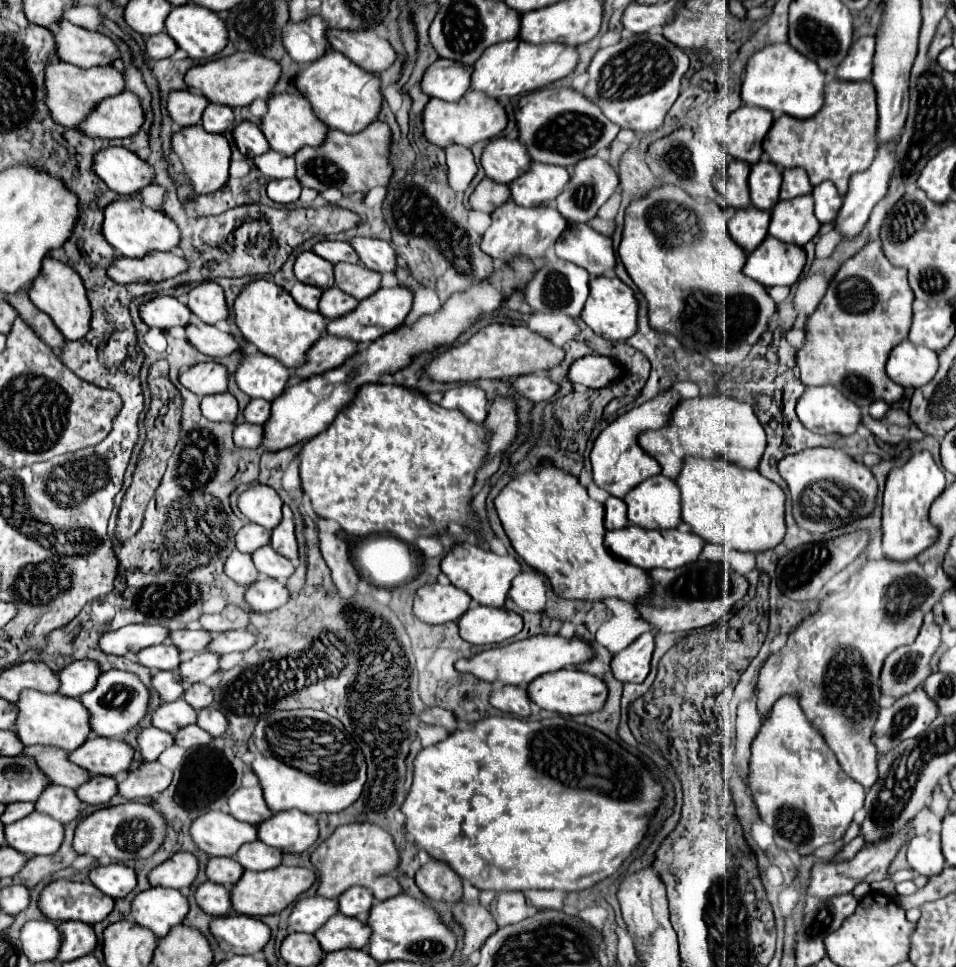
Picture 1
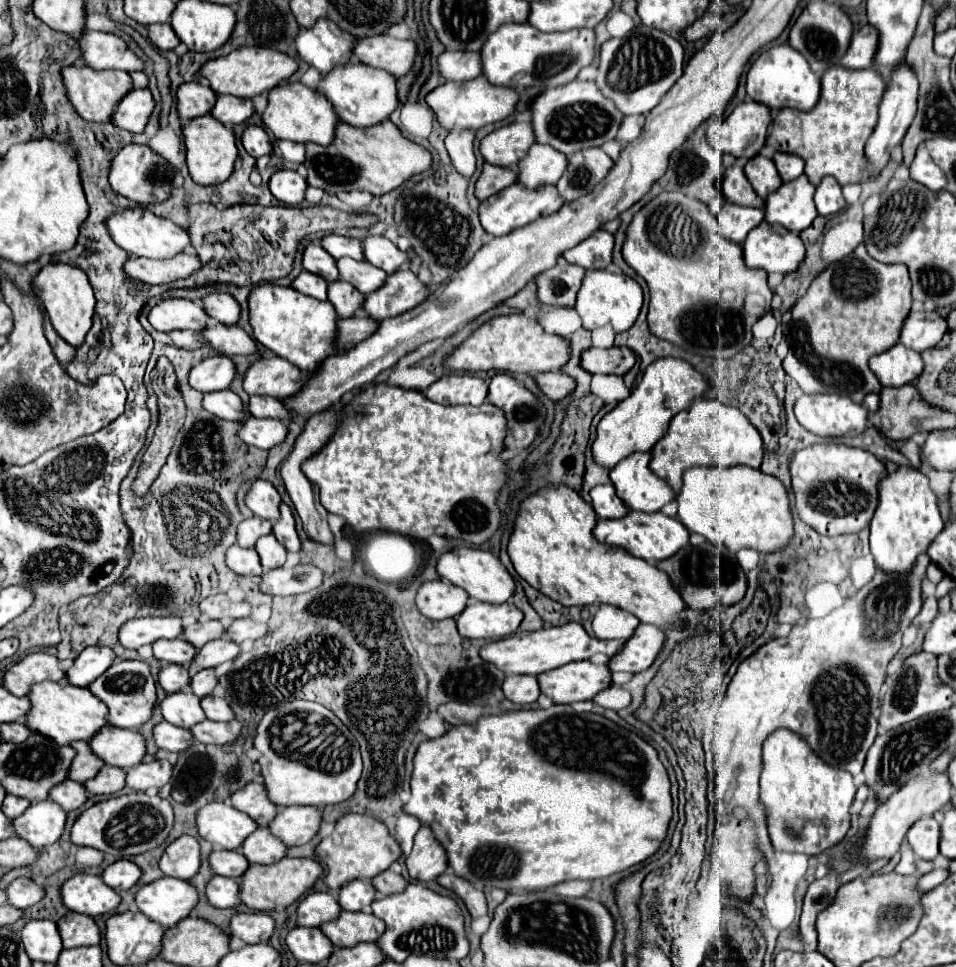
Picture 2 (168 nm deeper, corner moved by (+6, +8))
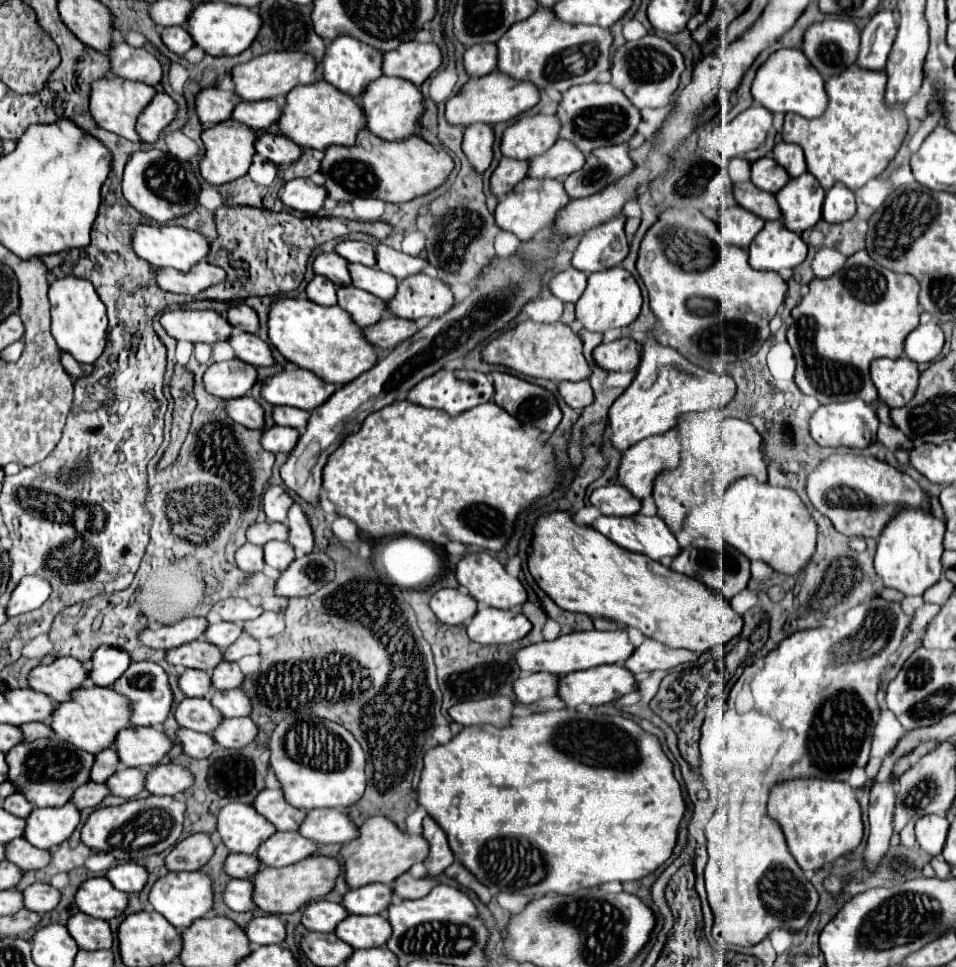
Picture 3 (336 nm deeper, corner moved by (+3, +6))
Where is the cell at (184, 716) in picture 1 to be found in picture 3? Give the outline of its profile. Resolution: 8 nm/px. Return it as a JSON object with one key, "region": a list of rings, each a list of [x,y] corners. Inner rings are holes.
{"region":[[[185,698],[175,710],[175,720],[183,728],[213,732],[213,728],[217,728],[223,718],[217,714],[217,710],[213,710],[207,698]]]}

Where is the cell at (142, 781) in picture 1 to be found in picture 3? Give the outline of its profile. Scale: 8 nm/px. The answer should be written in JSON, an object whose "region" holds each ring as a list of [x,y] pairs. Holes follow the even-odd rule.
{"region":[[[157,764],[145,776],[145,788],[157,796],[179,796],[191,784],[191,772],[177,764]]]}

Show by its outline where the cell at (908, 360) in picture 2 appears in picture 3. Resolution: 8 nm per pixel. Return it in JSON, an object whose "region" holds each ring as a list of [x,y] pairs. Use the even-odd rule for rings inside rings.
{"region":[[[907,356],[901,358],[877,358],[871,362],[871,380],[889,408],[899,408],[909,402],[917,388],[919,366]]]}

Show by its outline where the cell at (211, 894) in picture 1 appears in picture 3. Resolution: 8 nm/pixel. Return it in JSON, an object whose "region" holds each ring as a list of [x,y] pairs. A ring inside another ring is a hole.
{"region":[[[229,880],[223,892],[223,902],[235,912],[247,912],[253,908],[253,884],[251,880]]]}

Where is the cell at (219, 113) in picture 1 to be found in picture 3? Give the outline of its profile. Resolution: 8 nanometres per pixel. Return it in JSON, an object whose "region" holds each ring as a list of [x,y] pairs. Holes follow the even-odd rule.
{"region":[[[259,100],[259,102],[239,102],[231,114],[233,120],[247,124],[253,130],[265,130],[277,122],[281,116],[281,106],[273,100]]]}

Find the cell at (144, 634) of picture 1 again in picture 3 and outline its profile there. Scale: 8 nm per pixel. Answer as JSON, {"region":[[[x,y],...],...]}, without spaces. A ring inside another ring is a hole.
{"region":[[[185,618],[173,626],[153,626],[153,628],[147,626],[139,632],[139,642],[149,648],[169,650],[201,638],[205,628],[207,628],[205,618]]]}

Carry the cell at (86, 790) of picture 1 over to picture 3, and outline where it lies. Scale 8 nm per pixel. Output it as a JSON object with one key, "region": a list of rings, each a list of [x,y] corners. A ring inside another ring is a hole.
{"region":[[[119,768],[113,778],[109,778],[105,782],[105,786],[109,788],[109,792],[113,796],[121,796],[121,798],[133,798],[137,796],[143,788],[145,788],[145,770],[139,768]]]}

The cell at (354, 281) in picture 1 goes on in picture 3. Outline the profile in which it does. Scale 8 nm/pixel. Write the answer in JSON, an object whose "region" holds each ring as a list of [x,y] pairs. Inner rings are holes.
{"region":[[[349,264],[349,274],[353,280],[353,286],[367,290],[385,302],[389,298],[393,298],[395,290],[397,290],[397,280],[391,274],[385,274],[377,268],[367,268],[361,264]]]}

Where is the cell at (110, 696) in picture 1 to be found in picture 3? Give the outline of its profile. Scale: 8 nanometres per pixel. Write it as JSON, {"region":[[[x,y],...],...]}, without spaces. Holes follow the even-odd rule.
{"region":[[[133,662],[127,672],[111,686],[117,694],[123,694],[131,704],[131,726],[159,726],[165,722],[171,710],[171,688],[165,670],[155,662]]]}

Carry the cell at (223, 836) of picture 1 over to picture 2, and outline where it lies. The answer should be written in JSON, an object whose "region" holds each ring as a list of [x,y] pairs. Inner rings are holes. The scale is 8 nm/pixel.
{"region":[[[224,802],[206,804],[196,814],[196,826],[204,840],[224,850],[238,850],[242,842],[258,828],[258,824]]]}

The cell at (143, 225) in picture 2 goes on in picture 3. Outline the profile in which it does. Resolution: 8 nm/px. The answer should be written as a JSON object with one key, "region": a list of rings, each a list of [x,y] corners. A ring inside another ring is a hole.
{"region":[[[139,224],[133,232],[133,250],[139,258],[147,260],[155,268],[175,268],[175,270],[189,270],[193,264],[203,260],[209,252],[209,242],[195,230],[177,226],[177,224]]]}

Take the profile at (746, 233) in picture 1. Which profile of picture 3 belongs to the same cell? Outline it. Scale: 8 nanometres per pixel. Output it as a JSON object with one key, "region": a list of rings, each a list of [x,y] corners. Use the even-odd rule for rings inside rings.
{"region":[[[733,206],[733,208],[721,208],[719,210],[719,222],[717,224],[719,224],[721,236],[729,244],[747,250],[751,240],[763,228],[765,220],[761,220],[759,216],[755,216],[753,212],[741,208],[741,206]]]}

